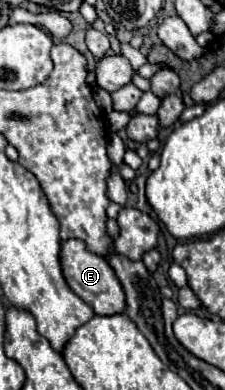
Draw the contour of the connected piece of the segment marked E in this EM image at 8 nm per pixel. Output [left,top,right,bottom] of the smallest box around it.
[61,239,125,315]

